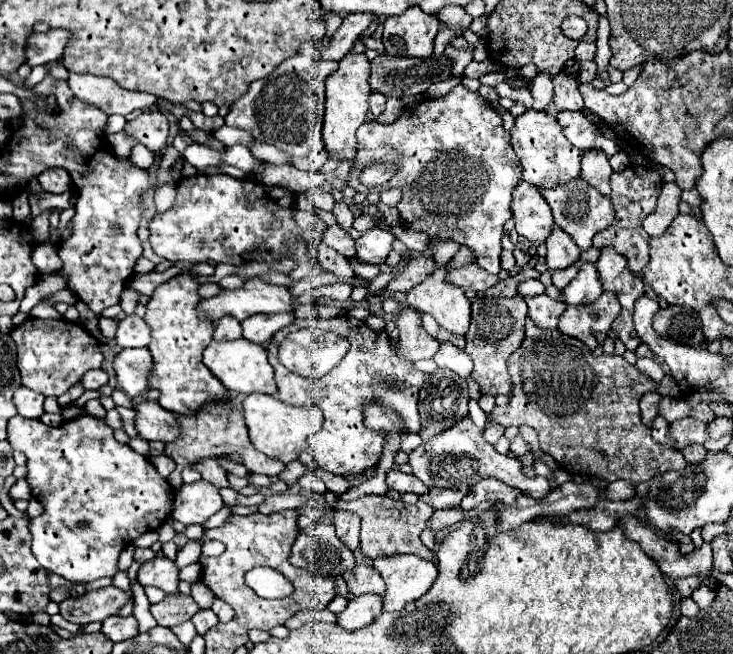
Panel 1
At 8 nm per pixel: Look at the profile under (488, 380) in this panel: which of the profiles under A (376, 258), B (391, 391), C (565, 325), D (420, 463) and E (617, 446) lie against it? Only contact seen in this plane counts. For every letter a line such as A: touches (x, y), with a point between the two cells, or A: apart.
A: apart
B: apart
C: apart
D: apart
E: touches (511, 354)

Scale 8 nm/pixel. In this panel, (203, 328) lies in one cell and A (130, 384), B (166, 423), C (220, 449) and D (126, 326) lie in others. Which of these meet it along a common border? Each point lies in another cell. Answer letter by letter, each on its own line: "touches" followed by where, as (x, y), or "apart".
A: touches (151, 366)
B: touches (161, 405)
C: touches (205, 408)
D: touches (149, 329)

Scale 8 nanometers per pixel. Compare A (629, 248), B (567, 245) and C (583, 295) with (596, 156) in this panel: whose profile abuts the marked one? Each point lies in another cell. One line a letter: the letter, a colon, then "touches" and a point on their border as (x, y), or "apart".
A: touches (610, 184)
B: apart
C: apart

